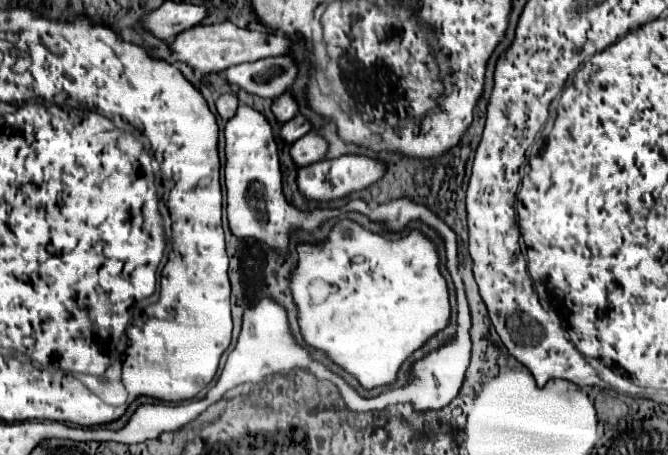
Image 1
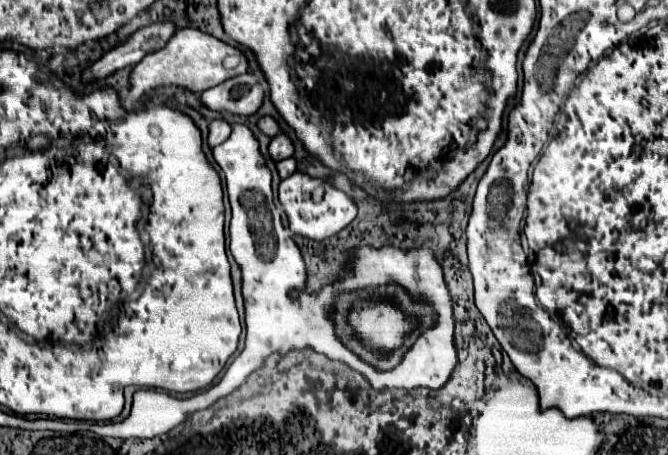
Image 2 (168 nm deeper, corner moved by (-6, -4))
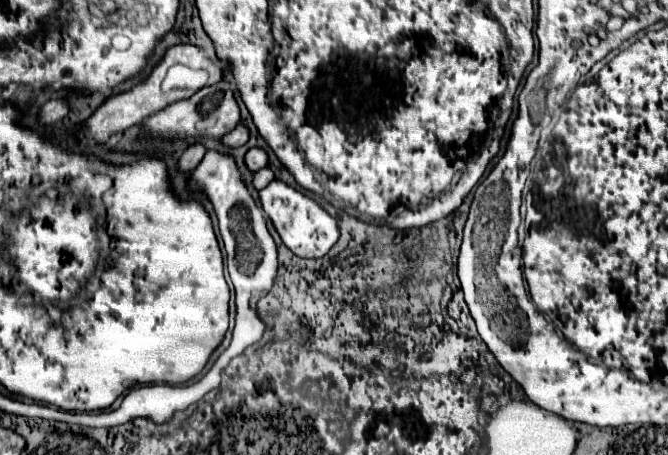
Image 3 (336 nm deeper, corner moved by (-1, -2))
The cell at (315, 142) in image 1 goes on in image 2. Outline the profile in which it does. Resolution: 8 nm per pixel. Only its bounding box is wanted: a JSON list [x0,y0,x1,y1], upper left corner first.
[277,156,297,178]

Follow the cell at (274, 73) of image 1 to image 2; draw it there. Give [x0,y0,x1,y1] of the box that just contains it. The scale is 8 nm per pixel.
[201,72,267,116]

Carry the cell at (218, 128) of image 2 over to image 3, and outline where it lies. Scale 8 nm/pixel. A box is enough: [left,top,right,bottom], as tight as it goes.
[178,144,206,172]

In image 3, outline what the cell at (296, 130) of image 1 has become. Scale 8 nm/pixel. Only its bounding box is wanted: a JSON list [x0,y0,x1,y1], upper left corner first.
[244,148,266,172]

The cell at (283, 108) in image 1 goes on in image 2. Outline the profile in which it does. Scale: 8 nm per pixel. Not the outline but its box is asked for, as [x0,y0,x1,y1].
[259,116,279,136]

